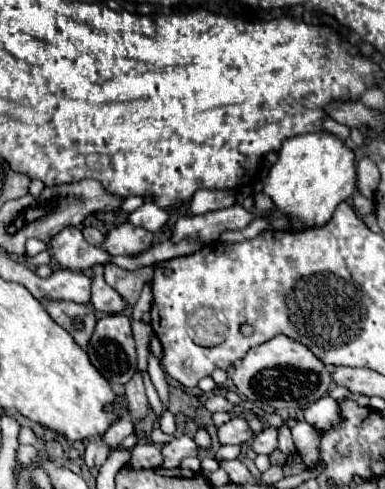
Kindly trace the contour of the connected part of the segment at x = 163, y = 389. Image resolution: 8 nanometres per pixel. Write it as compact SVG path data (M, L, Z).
M149 351L149 377L151 377L151 383L155 385L159 397L163 403L169 401L169 389L167 389L167 381L165 381L165 373L161 369L161 361Z

